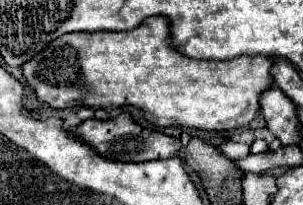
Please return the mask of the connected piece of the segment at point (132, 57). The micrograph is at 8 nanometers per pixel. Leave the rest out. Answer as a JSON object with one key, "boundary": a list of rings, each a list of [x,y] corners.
{"boundary":[[[151,16],[147,18],[141,26],[127,30],[127,32],[73,32],[73,34],[63,34],[57,40],[53,40],[49,46],[45,46],[37,56],[33,56],[29,62],[21,66],[23,78],[33,90],[35,98],[49,106],[49,108],[105,108],[105,110],[115,110],[123,106],[137,106],[145,110],[145,118],[155,124],[155,126],[189,126],[189,128],[201,128],[201,130],[233,130],[233,128],[243,128],[247,126],[253,116],[259,112],[259,96],[263,90],[267,90],[273,84],[271,78],[271,66],[273,62],[267,56],[239,56],[237,60],[193,60],[187,56],[181,56],[179,52],[173,52],[169,44],[169,20],[165,16]]]}

